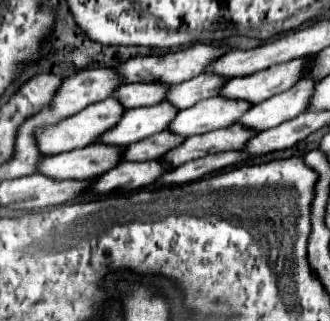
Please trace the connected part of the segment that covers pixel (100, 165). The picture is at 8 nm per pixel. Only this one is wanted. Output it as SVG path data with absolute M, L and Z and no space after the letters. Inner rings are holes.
M106 143L88 145L46 157L38 171L52 179L92 179L116 167L122 161L122 149L124 147L110 147Z

